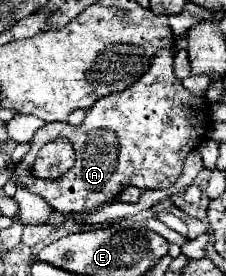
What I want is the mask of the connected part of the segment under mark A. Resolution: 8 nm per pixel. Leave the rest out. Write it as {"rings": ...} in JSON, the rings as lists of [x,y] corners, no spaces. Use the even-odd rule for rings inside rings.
{"rings":[[[172,48],[158,50],[152,64],[138,82],[108,98],[100,98],[96,106],[86,110],[80,126],[68,122],[52,122],[36,130],[32,148],[16,166],[16,184],[26,184],[34,194],[42,196],[54,210],[62,214],[92,212],[96,206],[110,202],[124,186],[166,190],[182,174],[186,156],[206,138],[210,118],[204,96],[194,96],[174,76]],[[56,138],[68,138],[76,150],[74,166],[60,178],[36,178],[32,174],[38,150]]]}

